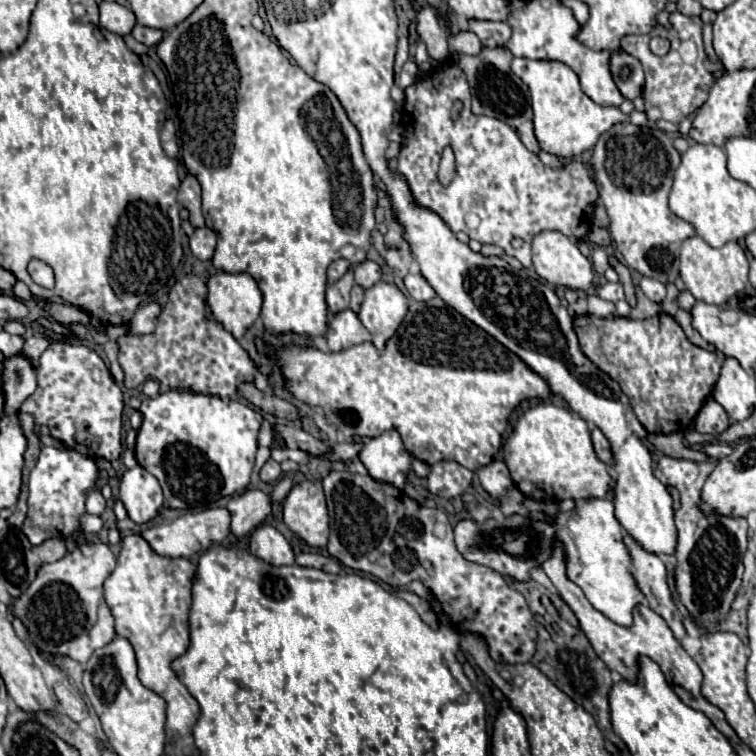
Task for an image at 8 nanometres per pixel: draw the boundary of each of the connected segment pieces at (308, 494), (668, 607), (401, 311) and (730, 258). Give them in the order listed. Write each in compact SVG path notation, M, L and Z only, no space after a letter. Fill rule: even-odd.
M305 480L291 488L283 502L283 522L309 546L327 546L329 514L319 480Z
M625 534L623 542L625 542L629 556L631 556L631 574L635 578L639 592L647 598L649 606L669 624L675 638L681 640L685 636L685 628L681 624L681 616L677 612L677 606L673 604L663 562L659 560L657 554L647 552L629 534Z
M377 282L365 290L365 300L359 310L359 320L373 336L377 350L385 348L385 342L395 334L407 314L405 294L389 282Z
M691 236L683 242L679 270L681 270L681 280L685 282L685 288L691 290L691 294L697 300L703 300L707 304L725 304L733 294L737 294L747 286L749 260L745 256L745 250L737 242L729 242L721 248L713 248L703 238Z

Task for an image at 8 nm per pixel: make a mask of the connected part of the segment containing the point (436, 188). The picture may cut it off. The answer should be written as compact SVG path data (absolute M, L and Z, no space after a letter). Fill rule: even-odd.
M453 60L441 62L431 74L417 80L415 84L403 88L405 104L403 104L403 128L405 140L397 158L395 174L401 176L415 198L415 202L427 210L439 214L439 218L451 228L451 232L465 232L471 240L481 244L495 244L505 248L507 254L513 254L511 240L521 238L523 244L523 266L531 266L531 240L535 234L543 230L557 230L565 234L571 242L581 242L589 228L593 206L597 200L597 186L589 176L587 168L579 162L569 162L561 170L553 170L539 162L539 156L529 152L523 142L519 140L517 132L511 130L505 122L489 116L475 116L471 112L471 92L467 76L463 74L461 66ZM461 102L461 112L453 118L453 104ZM445 146L451 146L455 152L455 178L443 186L439 182L439 162Z

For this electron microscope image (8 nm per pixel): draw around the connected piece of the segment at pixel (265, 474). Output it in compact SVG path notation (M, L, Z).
M269 458L265 462L265 466L261 468L261 480L263 482L277 482L279 478L281 478L281 468L273 458Z

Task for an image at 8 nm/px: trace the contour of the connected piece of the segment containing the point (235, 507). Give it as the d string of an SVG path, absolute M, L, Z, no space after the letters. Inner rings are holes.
M253 488L253 490L245 490L237 498L231 498L227 502L227 508L231 512L233 534L245 536L265 522L265 518L271 514L273 502L265 490Z

